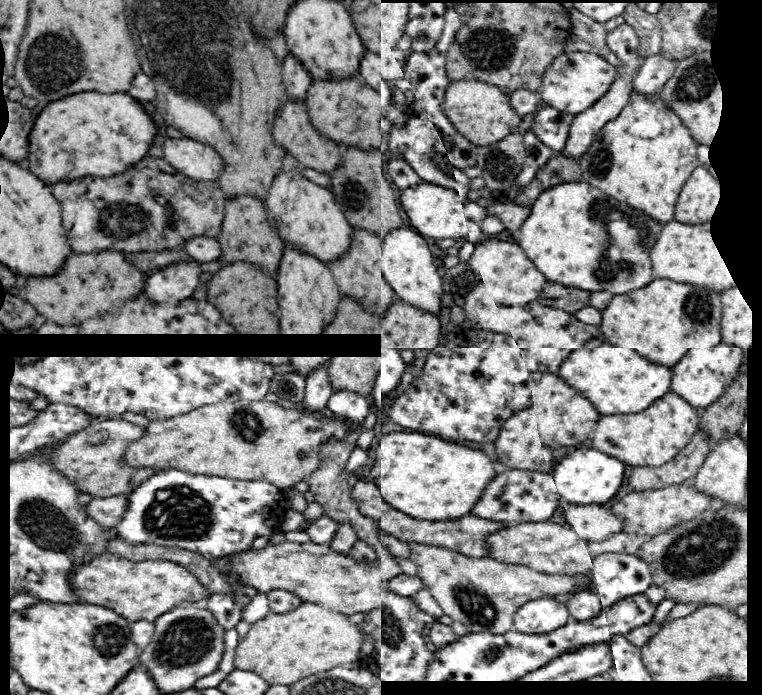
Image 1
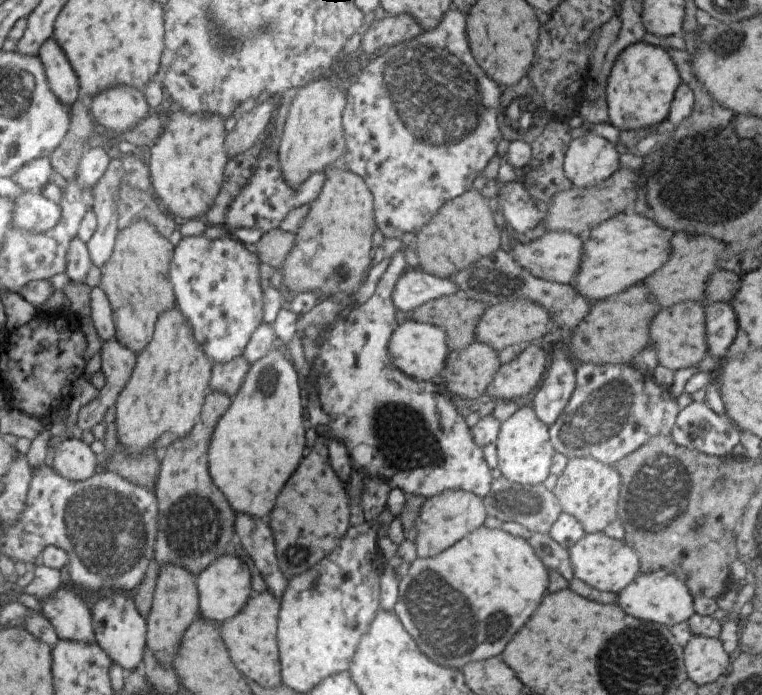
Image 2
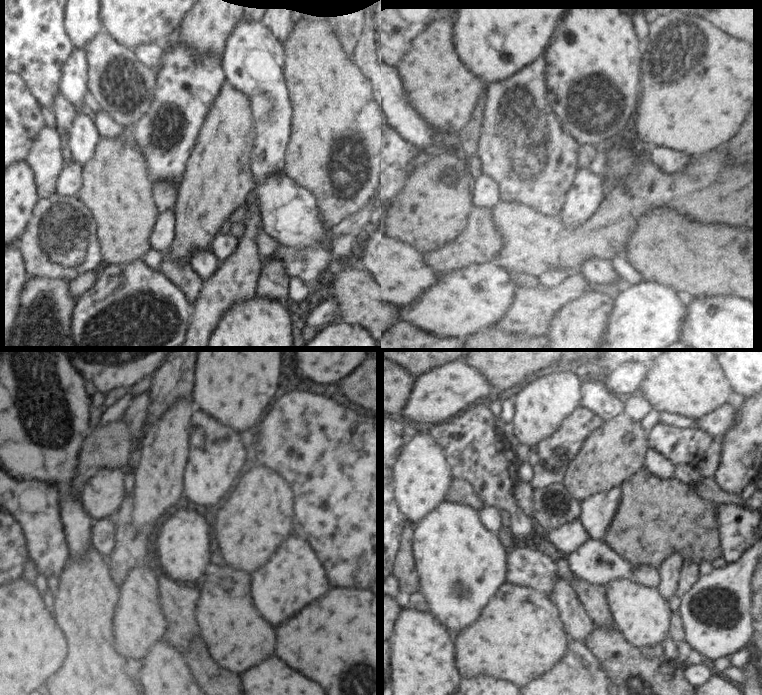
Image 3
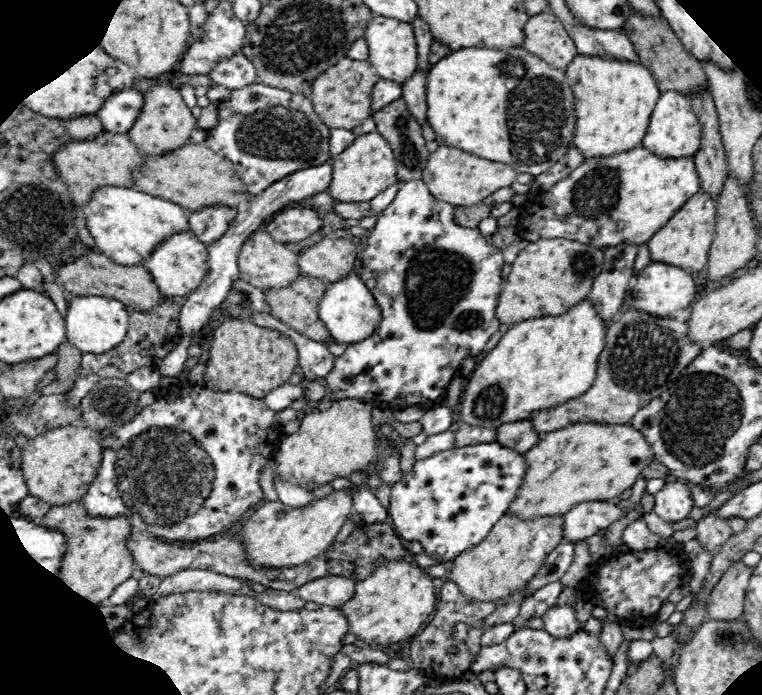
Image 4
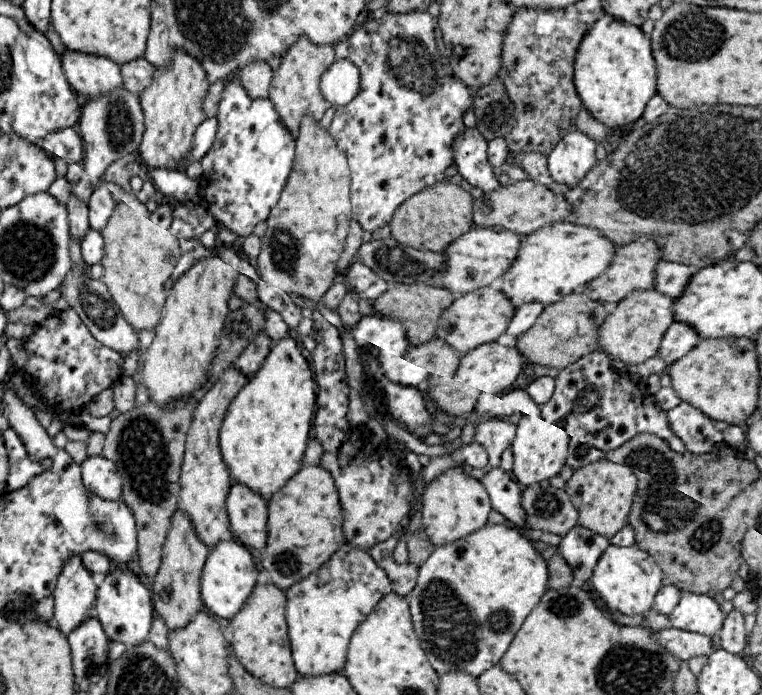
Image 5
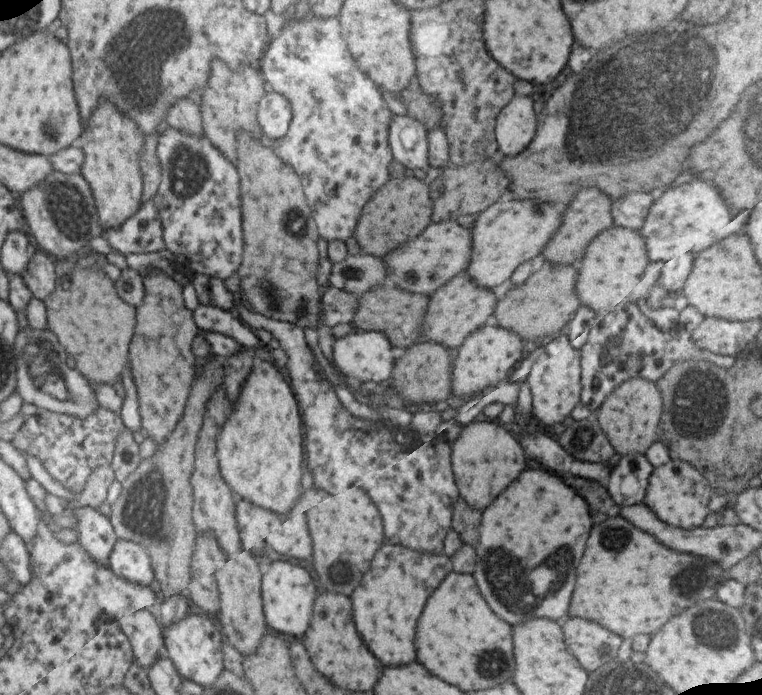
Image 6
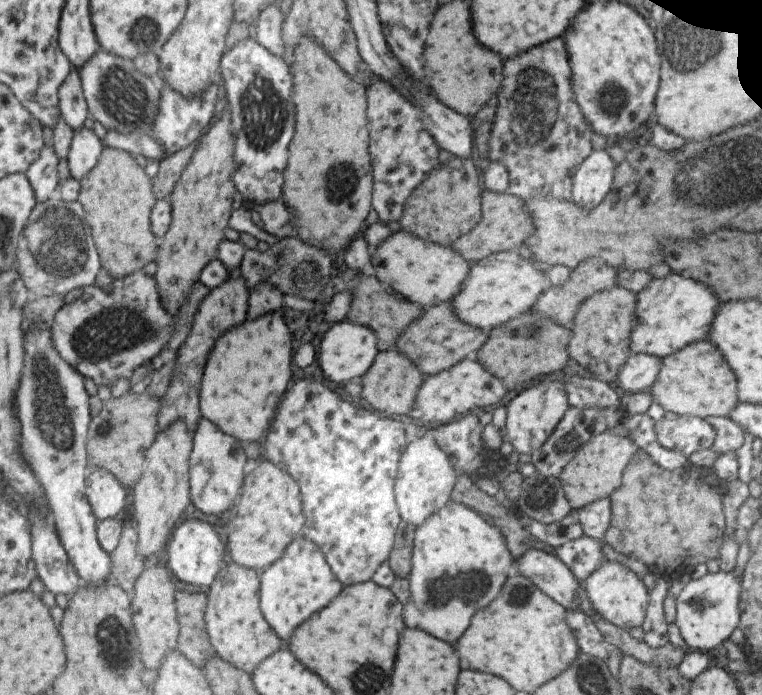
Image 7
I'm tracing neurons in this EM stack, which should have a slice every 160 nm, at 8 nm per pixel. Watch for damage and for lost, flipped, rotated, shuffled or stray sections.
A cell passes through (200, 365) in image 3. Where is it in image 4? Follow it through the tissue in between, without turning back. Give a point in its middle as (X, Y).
(538, 365)

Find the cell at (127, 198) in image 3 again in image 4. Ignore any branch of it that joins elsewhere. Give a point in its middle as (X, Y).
(506, 560)

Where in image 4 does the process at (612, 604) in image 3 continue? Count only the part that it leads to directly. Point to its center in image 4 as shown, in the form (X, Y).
(393, 51)

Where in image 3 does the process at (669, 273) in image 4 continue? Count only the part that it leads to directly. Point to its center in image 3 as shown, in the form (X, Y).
(183, 542)

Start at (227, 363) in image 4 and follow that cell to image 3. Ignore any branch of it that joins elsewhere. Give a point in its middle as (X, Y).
(430, 209)

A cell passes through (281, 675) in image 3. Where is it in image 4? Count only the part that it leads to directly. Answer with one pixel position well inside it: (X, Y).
(674, 131)

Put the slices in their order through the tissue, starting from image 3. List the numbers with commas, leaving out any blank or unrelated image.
3, 7, 1, 6, 5, 2, 4

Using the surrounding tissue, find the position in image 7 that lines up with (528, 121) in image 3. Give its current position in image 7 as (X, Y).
(538, 112)

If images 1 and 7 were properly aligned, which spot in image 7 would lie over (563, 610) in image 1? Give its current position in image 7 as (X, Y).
(102, 514)

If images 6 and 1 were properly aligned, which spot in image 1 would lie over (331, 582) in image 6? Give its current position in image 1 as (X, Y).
(585, 423)

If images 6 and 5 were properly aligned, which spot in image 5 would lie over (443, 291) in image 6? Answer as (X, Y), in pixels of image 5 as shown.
(454, 299)

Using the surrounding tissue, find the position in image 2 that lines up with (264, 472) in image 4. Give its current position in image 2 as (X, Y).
(369, 177)

